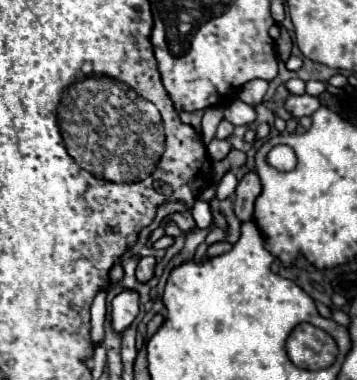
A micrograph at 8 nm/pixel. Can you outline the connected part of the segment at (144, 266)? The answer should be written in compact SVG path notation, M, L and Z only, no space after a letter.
M144 257L138 261L138 267L136 267L136 279L140 283L146 283L154 277L154 267L156 267L156 259L154 257Z

